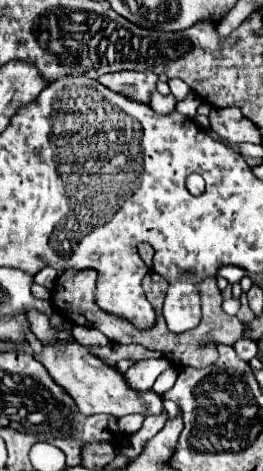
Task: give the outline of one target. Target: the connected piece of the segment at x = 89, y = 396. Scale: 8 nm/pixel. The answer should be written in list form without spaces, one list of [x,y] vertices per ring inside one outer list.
[[[54,315],[52,325],[58,331],[58,339],[64,343],[62,349],[52,349],[52,347],[44,347],[44,353],[40,357],[36,357],[52,375],[52,379],[56,383],[60,383],[60,387],[64,387],[64,391],[68,391],[68,395],[72,395],[74,403],[78,405],[78,409],[84,415],[94,415],[94,413],[106,413],[106,415],[116,415],[116,417],[124,417],[124,415],[132,415],[132,413],[140,413],[144,417],[148,415],[160,415],[164,411],[164,401],[160,399],[158,393],[154,391],[138,391],[132,389],[126,383],[126,377],[114,369],[108,367],[106,363],[102,363],[98,357],[90,355],[86,349],[74,345],[64,333],[62,333],[62,319],[60,315]]]

